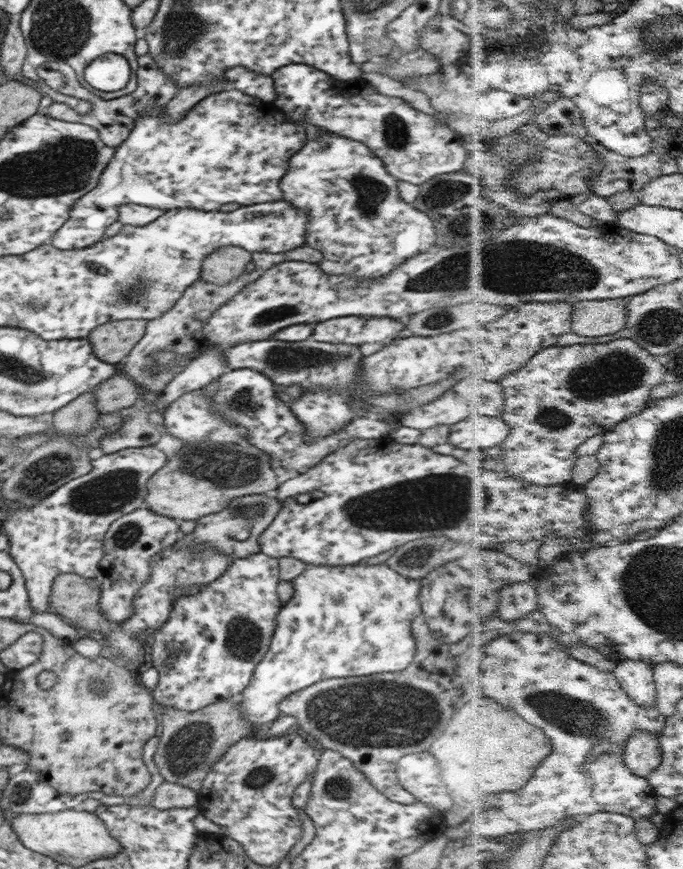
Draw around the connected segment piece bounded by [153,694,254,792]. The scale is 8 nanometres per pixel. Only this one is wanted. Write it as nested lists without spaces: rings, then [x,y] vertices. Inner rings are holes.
[[[238,694],[220,699],[194,712],[168,707],[168,711],[164,712],[160,720],[162,735],[159,737],[159,745],[153,758],[166,781],[199,792],[209,769],[222,758],[222,755],[233,744],[253,734],[250,724],[242,718],[243,712],[239,707],[241,697]]]

